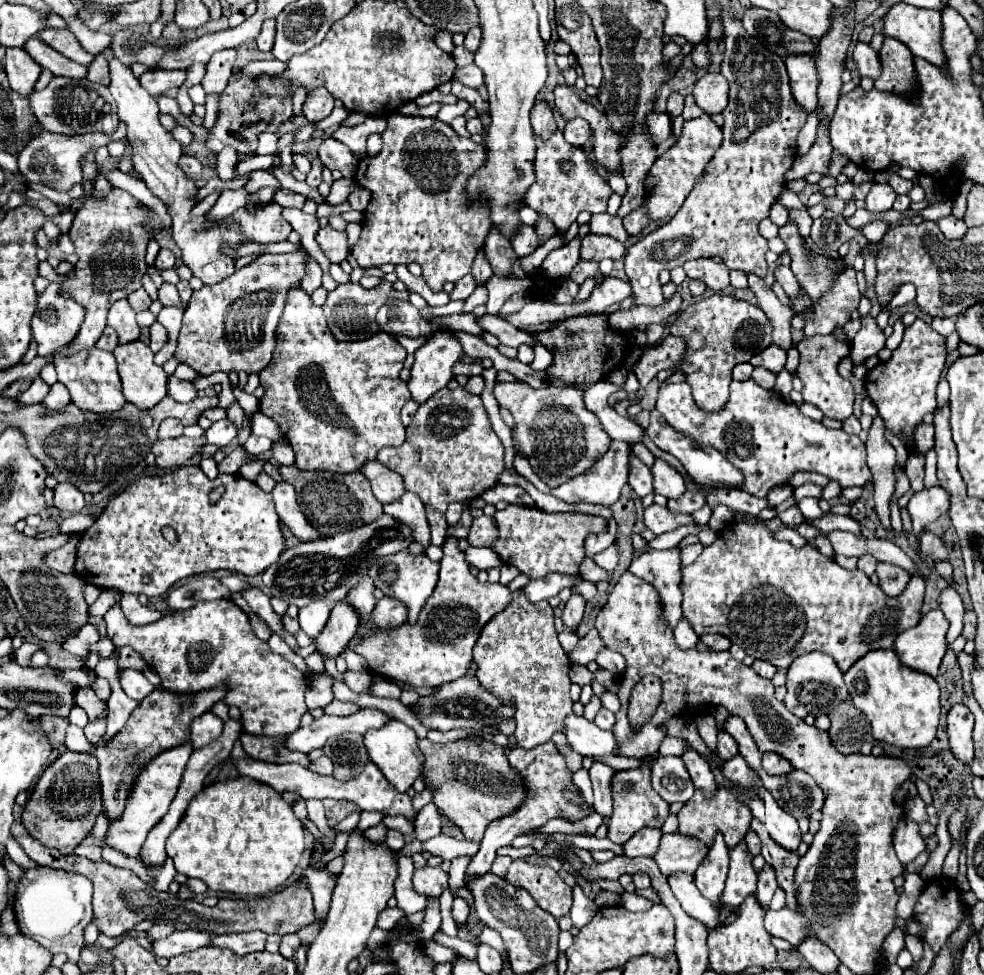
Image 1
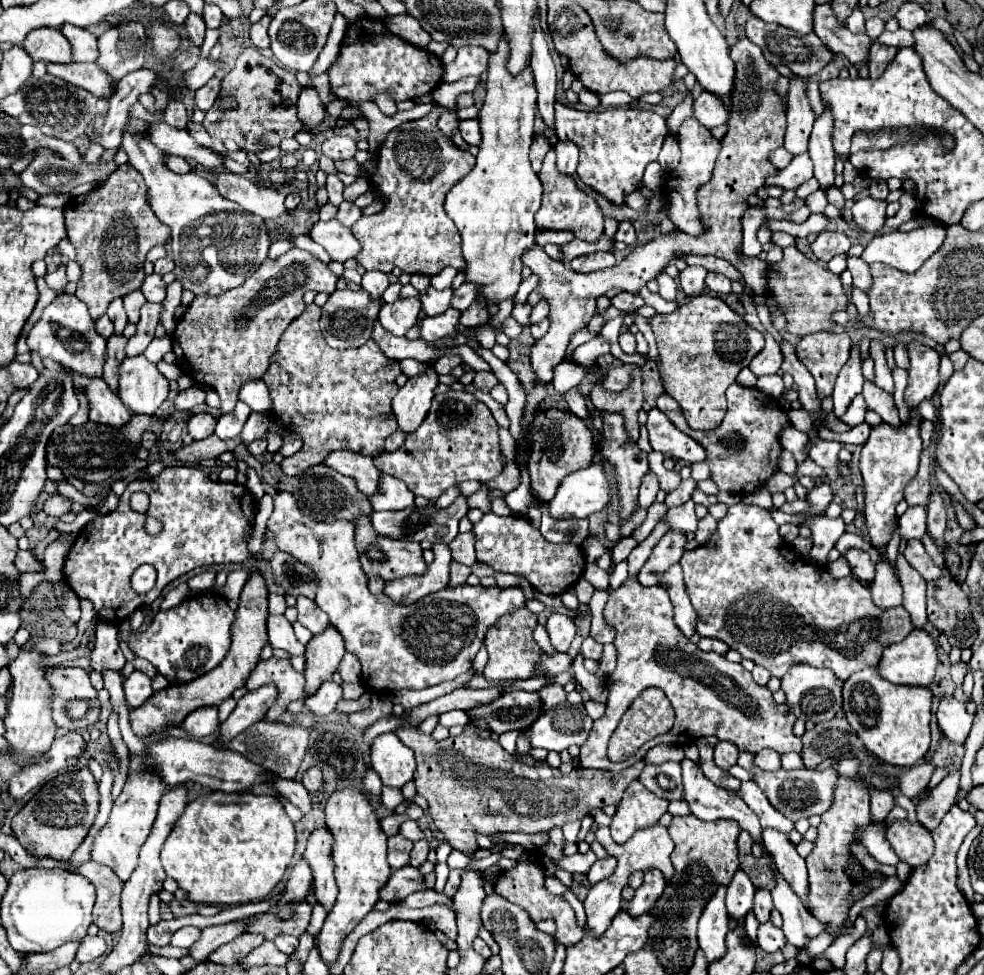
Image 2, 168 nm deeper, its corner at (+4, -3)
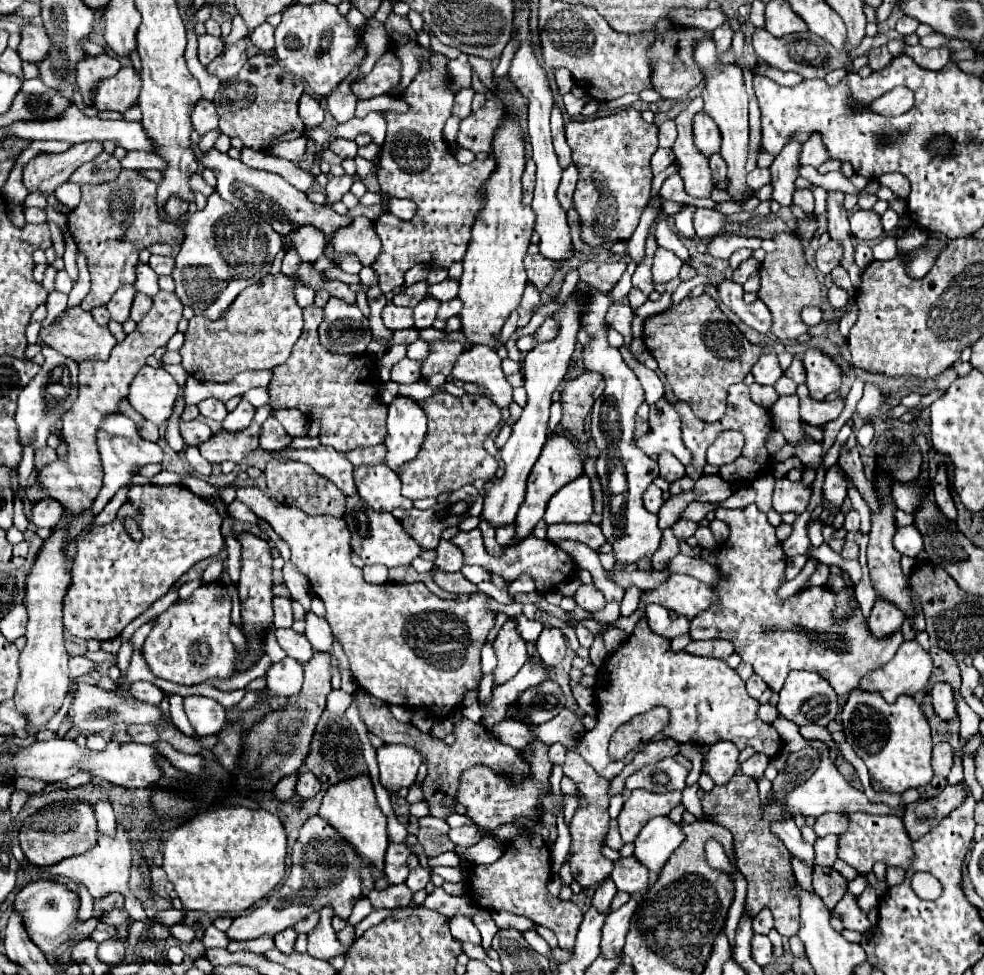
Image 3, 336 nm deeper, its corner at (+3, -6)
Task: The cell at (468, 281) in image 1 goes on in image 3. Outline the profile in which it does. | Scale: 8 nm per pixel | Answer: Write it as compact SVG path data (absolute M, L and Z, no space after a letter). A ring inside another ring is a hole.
M427 294L417 306L415 306L415 312L413 312L413 318L415 318L415 326L417 328L429 328L435 318L437 318L437 310L439 310L441 302L437 298L433 298L431 294Z

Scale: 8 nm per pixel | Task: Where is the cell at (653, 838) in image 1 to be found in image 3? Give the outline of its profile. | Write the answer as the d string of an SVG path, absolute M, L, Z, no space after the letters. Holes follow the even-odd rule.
M609 878L609 880L603 880L603 882L597 886L591 904L593 904L595 908L599 908L599 910L607 910L607 908L611 906L611 900L613 900L615 892L617 892L617 888L615 888L613 880L611 880L611 878Z

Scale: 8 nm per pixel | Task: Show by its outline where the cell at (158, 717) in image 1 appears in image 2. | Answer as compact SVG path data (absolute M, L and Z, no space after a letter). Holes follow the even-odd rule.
M252 571L244 589L242 589L242 595L240 595L240 607L238 607L236 619L232 623L232 645L230 645L230 651L224 657L224 661L216 669L208 671L206 675L202 675L190 683L172 685L164 691L156 691L154 697L150 697L142 707L138 707L130 713L132 731L136 735L142 735L142 737L152 735L152 733L160 733L160 729L166 725L180 725L180 721L184 721L184 717L188 713L192 713L194 709L206 707L206 705L220 705L236 689L240 689L248 681L252 669L258 665L262 649L268 645L266 619L268 619L266 581L264 581L264 575L260 571Z

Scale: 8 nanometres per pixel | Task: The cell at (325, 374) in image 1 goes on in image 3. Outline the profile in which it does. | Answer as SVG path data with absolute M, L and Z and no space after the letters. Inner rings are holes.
M307 306L303 308L303 334L293 346L293 352L285 364L275 366L271 372L271 382L269 382L269 404L273 410L283 410L283 408L295 408L301 414L305 414L309 420L317 420L321 426L319 440L325 446L333 446L339 452L351 452L355 448L367 448L367 446L377 446L385 440L385 416L387 416L387 404L381 398L381 378L377 374L377 364L369 362L365 368L359 366L359 356L351 358L347 354L329 354L317 336L317 328L323 320L323 308L319 306Z

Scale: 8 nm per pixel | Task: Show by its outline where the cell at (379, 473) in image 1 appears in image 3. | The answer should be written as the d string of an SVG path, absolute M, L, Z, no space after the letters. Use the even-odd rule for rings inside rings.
M319 446L315 450L281 450L279 454L309 464L319 476L329 478L347 496L353 496L357 492L353 480L353 464L343 452L337 452L335 448Z

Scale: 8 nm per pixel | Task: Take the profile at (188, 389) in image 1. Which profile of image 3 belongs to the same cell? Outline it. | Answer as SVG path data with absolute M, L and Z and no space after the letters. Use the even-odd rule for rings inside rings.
M205 398L197 404L199 412L205 416L205 418L213 418L217 422L223 422L223 418L227 416L227 410L225 410L225 404L217 398Z

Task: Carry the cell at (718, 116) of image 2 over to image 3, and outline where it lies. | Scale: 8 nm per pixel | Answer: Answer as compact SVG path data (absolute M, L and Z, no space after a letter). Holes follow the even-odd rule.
M697 112L697 116L693 118L693 134L695 134L697 148L705 156L711 156L713 152L719 150L721 134L717 132L717 124L715 124L715 120L709 114Z

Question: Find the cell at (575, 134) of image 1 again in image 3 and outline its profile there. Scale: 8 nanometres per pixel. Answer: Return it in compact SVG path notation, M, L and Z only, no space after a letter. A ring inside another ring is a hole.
M569 164L569 168L563 170L563 176L561 176L561 182L559 182L559 188L557 188L557 200L561 202L563 210L569 210L571 208L571 202L573 202L573 190L575 190L575 184L577 184L577 166L575 164Z

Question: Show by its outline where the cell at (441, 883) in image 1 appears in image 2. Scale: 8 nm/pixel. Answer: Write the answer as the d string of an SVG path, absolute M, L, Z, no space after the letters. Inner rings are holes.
M406 865L404 869L398 869L398 871L392 871L390 879L388 879L388 885L384 885L380 889L380 899L382 901L388 901L388 903L396 903L396 901L402 901L406 899L410 893L414 891L422 891L422 875L418 869L412 869L410 865Z

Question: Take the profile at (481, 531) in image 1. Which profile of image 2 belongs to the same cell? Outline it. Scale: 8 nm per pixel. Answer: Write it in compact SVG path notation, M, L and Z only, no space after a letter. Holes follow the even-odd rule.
M472 531L468 533L458 533L458 537L448 545L452 551L452 559L472 567L476 563L476 555L474 555L474 545L472 545Z

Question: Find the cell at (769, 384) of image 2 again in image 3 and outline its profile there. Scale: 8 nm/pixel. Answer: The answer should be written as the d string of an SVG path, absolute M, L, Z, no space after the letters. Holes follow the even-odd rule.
M781 376L781 378L777 380L777 384L773 384L773 388L775 388L775 392L777 392L779 396L783 396L783 394L795 394L797 384L795 384L793 380L789 380L789 378Z

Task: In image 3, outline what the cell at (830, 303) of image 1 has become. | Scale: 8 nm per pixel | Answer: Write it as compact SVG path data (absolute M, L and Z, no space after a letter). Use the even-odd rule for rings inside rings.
M777 234L775 238L777 250L767 254L765 260L761 262L761 288L759 288L759 298L767 304L773 316L773 326L771 332L779 340L797 340L801 334L809 330L809 326L801 320L801 308L805 306L815 306L821 308L825 302L825 292L823 284L819 282L815 270L807 264L803 246L795 234Z

